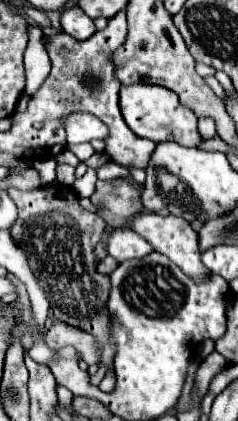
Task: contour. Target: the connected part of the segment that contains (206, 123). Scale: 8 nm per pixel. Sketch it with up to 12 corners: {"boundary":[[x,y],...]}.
{"boundary":[[210,117],[198,121],[204,139],[216,135],[216,123]]}

